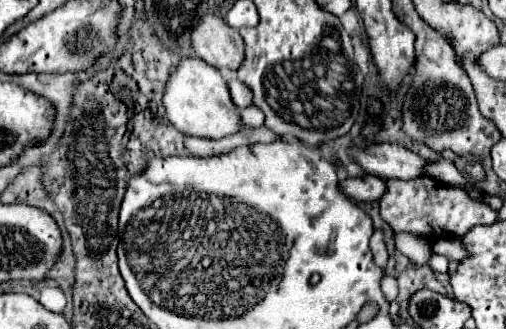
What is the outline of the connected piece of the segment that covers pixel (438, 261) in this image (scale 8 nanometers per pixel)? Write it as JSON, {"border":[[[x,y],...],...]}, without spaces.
{"border":[[[432,253],[428,266],[434,272],[447,273],[448,272],[448,259],[442,255]]]}

